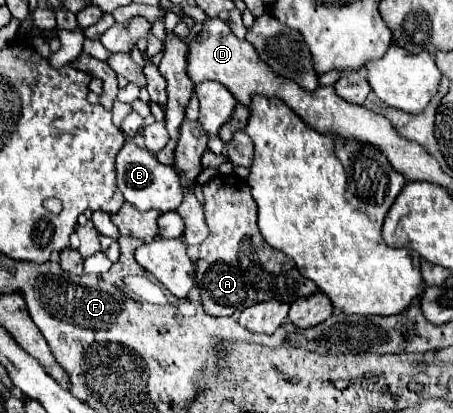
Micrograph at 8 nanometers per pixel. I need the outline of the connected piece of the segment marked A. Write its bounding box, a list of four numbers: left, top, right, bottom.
[197,175,319,317]

